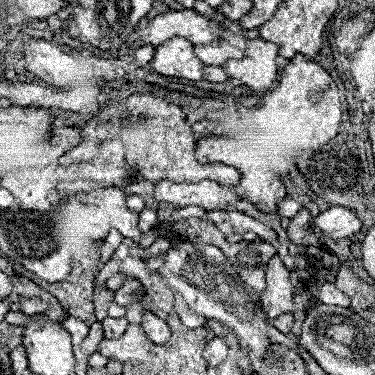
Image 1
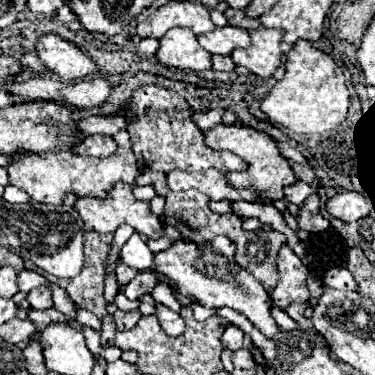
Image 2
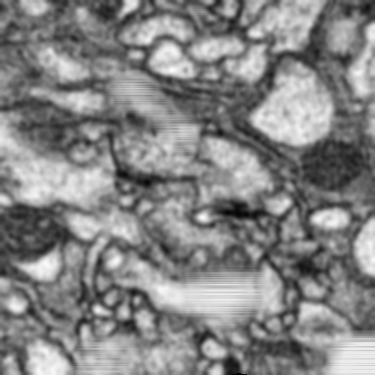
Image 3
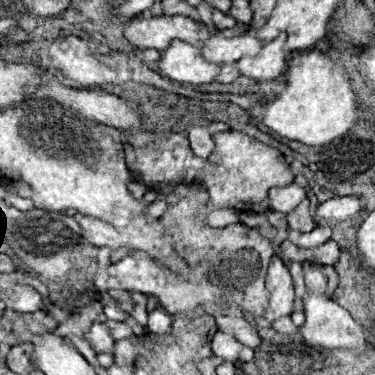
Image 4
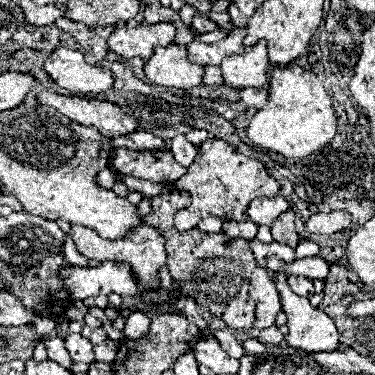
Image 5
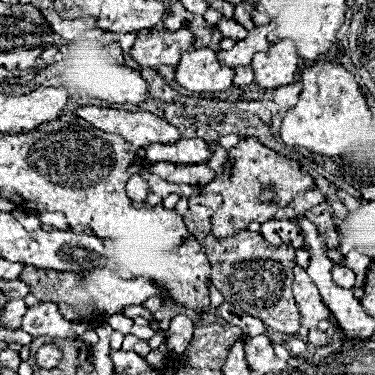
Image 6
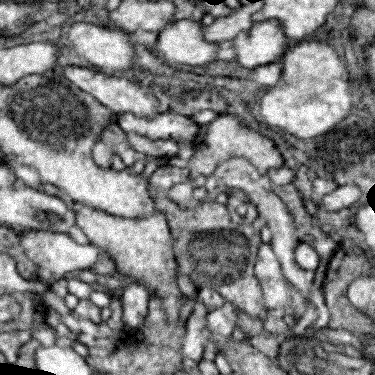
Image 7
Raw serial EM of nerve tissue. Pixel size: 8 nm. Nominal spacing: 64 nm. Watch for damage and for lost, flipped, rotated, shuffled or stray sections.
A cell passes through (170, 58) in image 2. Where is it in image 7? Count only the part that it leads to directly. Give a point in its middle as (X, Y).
(185, 42)

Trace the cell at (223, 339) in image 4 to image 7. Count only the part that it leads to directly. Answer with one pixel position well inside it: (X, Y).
(222, 322)

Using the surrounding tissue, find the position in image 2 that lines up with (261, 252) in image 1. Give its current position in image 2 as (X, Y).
(271, 240)

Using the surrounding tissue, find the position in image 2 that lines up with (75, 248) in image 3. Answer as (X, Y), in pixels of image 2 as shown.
(96, 242)

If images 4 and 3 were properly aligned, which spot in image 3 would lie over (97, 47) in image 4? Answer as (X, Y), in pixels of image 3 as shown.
(91, 48)

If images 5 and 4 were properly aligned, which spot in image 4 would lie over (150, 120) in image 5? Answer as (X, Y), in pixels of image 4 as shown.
(169, 117)

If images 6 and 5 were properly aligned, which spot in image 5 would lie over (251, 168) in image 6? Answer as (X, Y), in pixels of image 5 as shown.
(218, 166)

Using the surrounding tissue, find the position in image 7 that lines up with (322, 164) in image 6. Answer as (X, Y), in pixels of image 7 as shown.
(294, 145)

